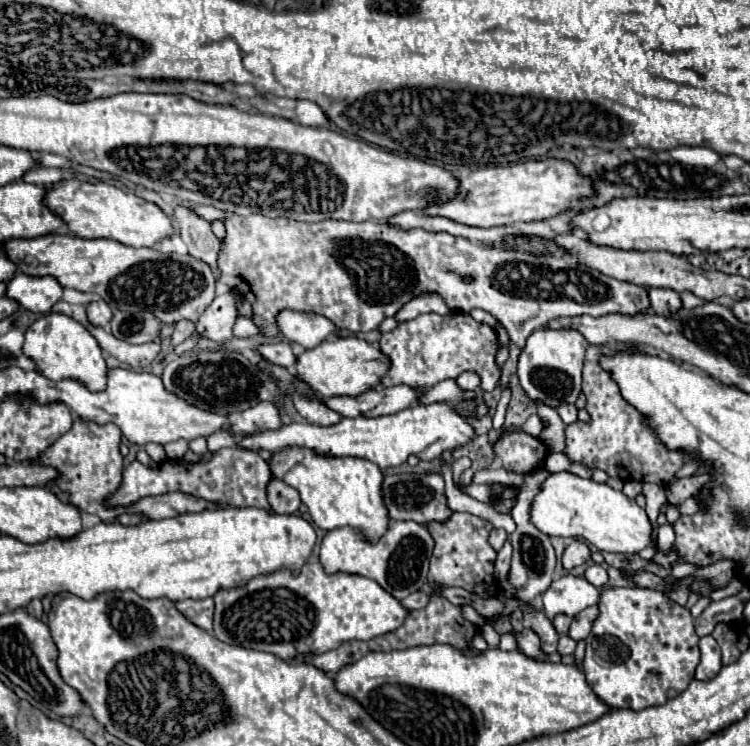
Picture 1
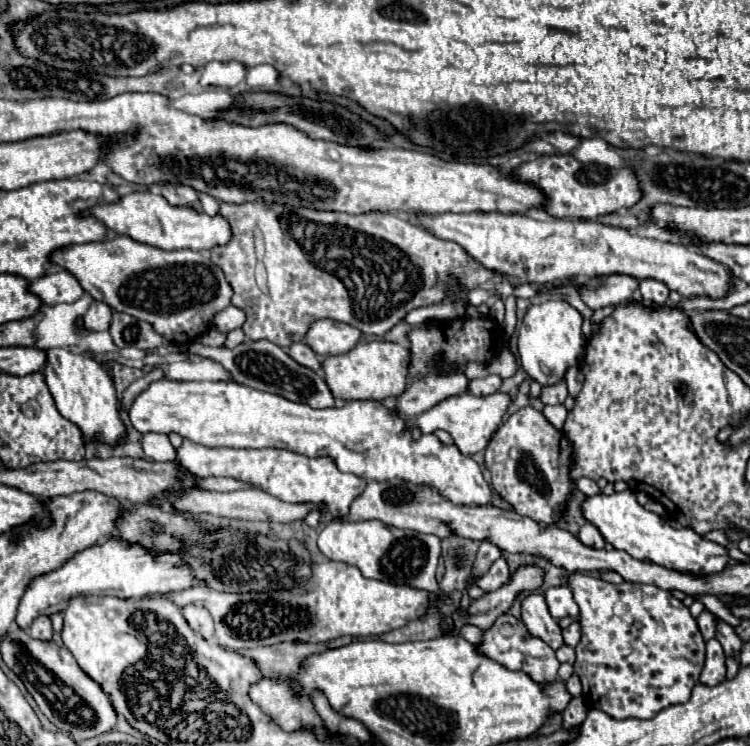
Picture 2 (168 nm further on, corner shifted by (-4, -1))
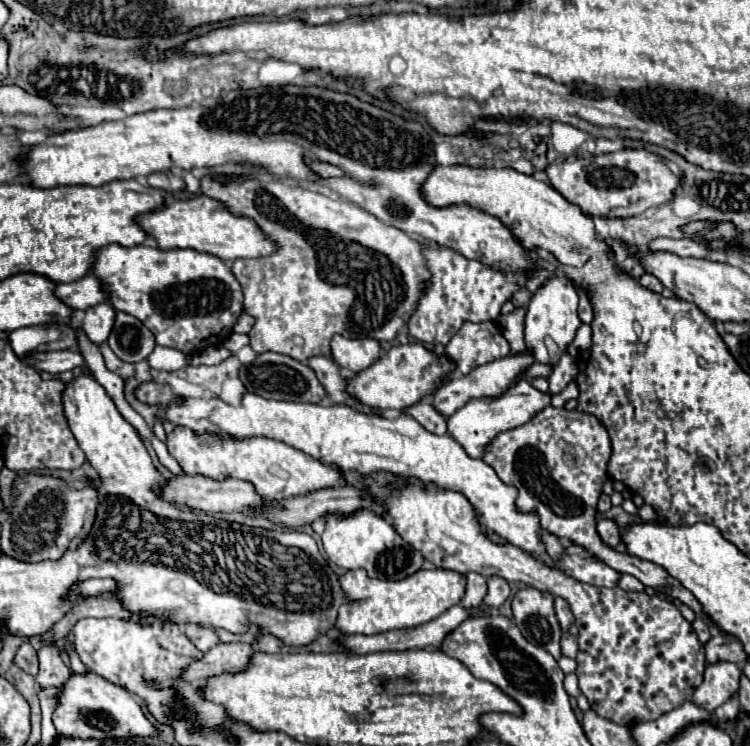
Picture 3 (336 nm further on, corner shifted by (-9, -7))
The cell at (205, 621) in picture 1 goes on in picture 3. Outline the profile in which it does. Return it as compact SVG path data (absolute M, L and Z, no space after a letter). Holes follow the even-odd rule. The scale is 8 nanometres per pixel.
M186 624L184 634L194 642L194 646L200 652L206 652L206 650L210 650L210 648L214 648L218 644L218 636L216 636L216 632L212 628L202 628L202 626L196 626L196 624Z

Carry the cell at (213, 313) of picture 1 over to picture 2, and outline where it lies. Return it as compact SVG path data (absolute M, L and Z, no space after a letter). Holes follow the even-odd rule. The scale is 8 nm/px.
M229 306L221 312L217 312L217 316L213 318L213 326L221 334L227 334L235 328L241 328L243 322L245 322L245 312L241 312L241 308L237 308L237 306Z

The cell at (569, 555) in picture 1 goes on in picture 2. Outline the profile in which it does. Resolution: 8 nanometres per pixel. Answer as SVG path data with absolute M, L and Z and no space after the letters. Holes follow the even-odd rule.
M585 524L581 530L579 530L579 534L577 534L577 538L585 544L585 546L589 546L589 548L605 548L605 540L603 540L603 536L599 534L599 530L593 526L593 524Z

